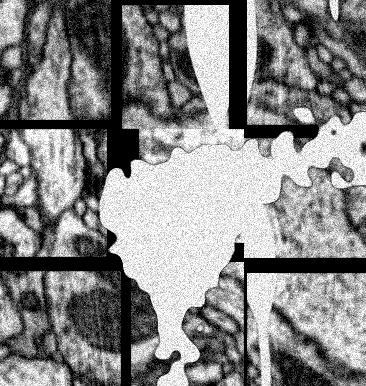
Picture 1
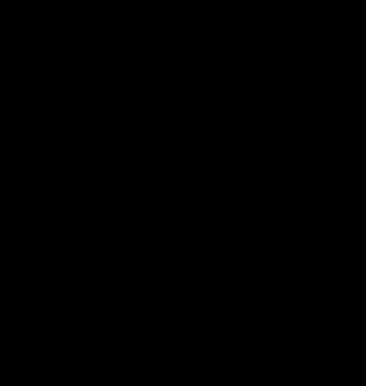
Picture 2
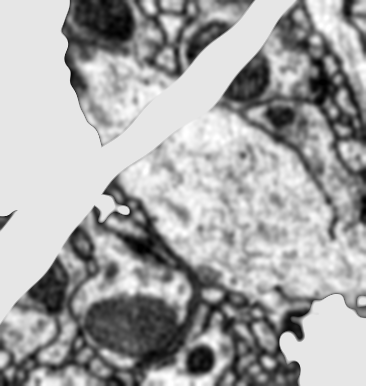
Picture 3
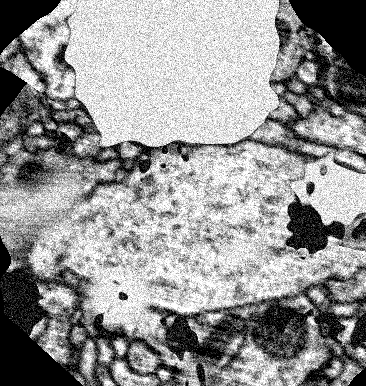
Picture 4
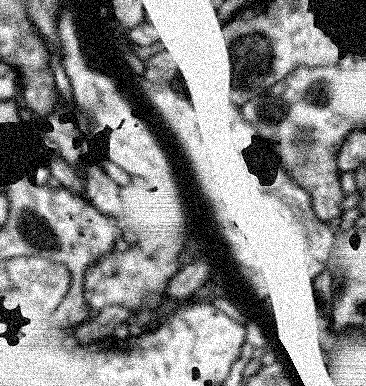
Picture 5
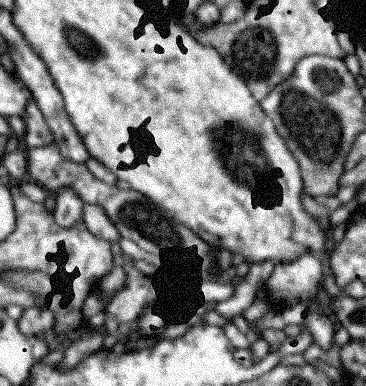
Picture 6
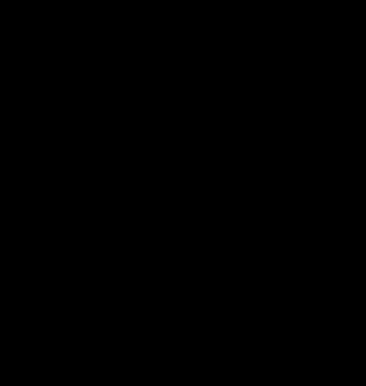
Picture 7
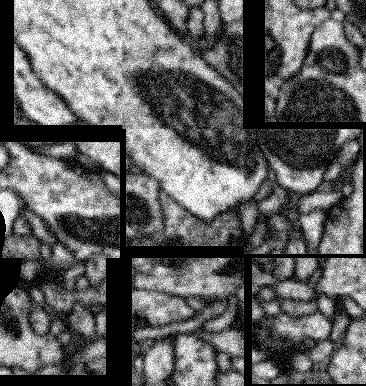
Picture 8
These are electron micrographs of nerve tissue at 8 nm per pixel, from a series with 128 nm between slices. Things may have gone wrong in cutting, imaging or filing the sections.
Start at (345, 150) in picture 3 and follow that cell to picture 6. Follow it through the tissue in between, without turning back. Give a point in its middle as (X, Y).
(365, 145)

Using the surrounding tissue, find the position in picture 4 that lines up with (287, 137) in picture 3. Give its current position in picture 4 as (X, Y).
(208, 319)

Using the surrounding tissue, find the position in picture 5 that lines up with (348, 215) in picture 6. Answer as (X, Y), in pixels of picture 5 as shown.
(347, 220)

